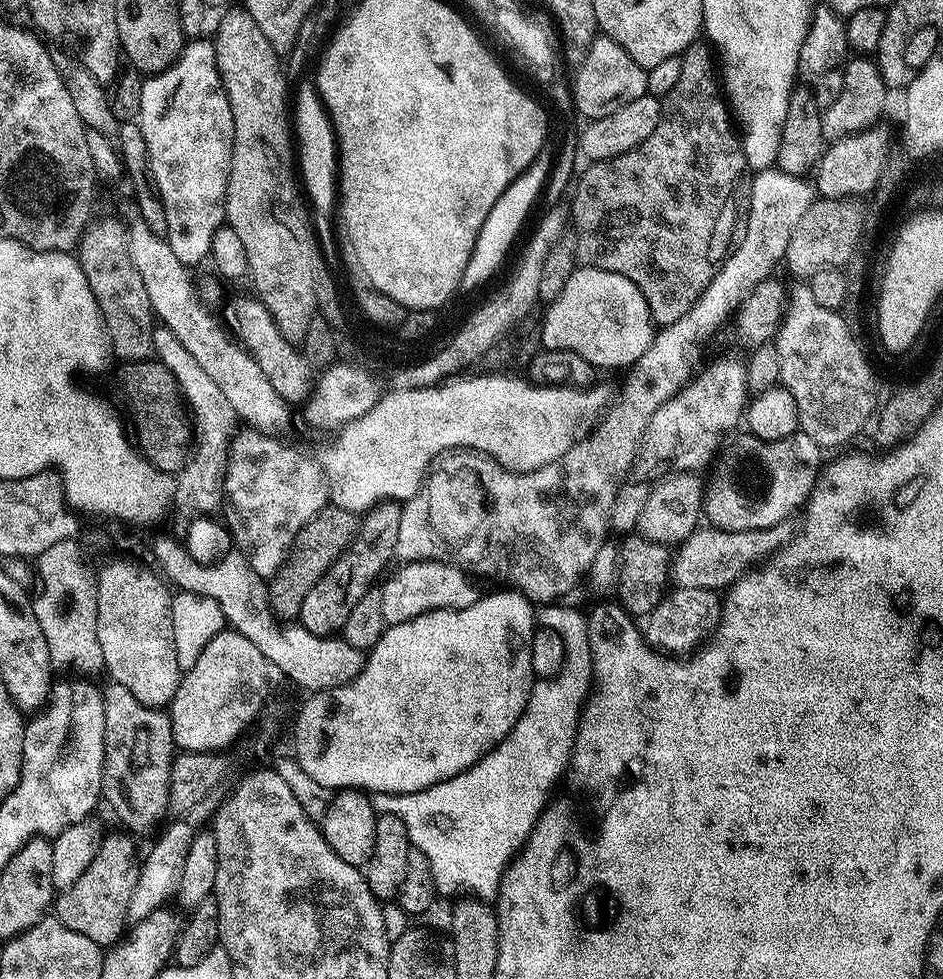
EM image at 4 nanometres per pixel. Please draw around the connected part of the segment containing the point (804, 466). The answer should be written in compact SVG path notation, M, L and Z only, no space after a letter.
M797 430L786 438L777 440L757 440L747 438L737 448L732 448L724 456L720 465L717 463L716 477L706 492L703 515L707 523L713 528L721 528L727 532L745 532L759 528L772 528L778 522L795 517L795 512L809 503L814 489L822 475L820 455L822 449L819 444L808 438L806 434Z

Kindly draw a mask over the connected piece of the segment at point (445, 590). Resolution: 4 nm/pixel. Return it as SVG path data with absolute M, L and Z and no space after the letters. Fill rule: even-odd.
M413 560L399 566L401 568L392 577L389 575L379 585L385 625L410 622L422 614L436 612L440 608L465 608L478 599L478 591L472 585L473 577L463 568L444 564L440 560Z

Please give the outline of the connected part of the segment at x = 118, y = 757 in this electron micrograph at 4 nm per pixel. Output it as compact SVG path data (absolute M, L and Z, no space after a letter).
M112 682L104 694L104 791L103 799L116 811L123 827L137 837L147 832L155 833L161 827L160 819L169 815L168 799L171 794L172 761L178 755L178 749L172 737L172 718L167 711L150 706L142 706L126 686Z

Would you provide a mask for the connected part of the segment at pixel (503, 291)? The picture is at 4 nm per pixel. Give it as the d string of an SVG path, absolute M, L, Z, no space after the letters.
M567 207L550 209L541 218L536 233L529 238L528 245L525 246L524 253L521 254L520 261L512 272L512 277L501 286L500 292L494 293L481 308L474 309L465 318L464 325L460 324L456 328L458 332L456 340L453 340L440 356L428 361L424 367L405 372L404 378L396 380L397 387L399 389L434 388L438 384L445 383L449 378L456 378L467 373L469 371L467 368L471 364L479 365L480 359L486 354L486 350L490 350L490 346L494 346L503 336L508 335L517 324L527 321L528 311L540 300L538 285L542 279L542 265L546 263L546 254L550 254L554 242L558 242L558 238L565 235L569 224L570 212Z

